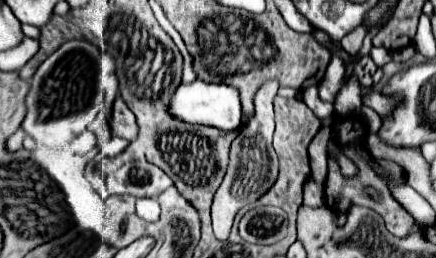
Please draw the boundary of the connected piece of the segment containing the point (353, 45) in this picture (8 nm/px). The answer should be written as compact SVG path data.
M360 25L360 27L356 27L352 33L348 33L348 35L342 39L342 49L344 49L346 53L350 53L350 55L356 55L358 49L362 47L362 39L364 39L364 37L366 37L366 27Z

